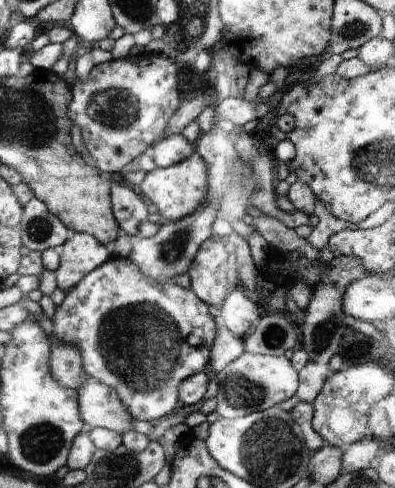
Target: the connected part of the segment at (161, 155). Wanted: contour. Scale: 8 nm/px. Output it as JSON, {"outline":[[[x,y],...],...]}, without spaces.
{"outline":[[[182,134],[166,137],[145,151],[152,157],[156,168],[176,165],[179,161],[188,159],[194,152],[196,152],[195,145]]]}

